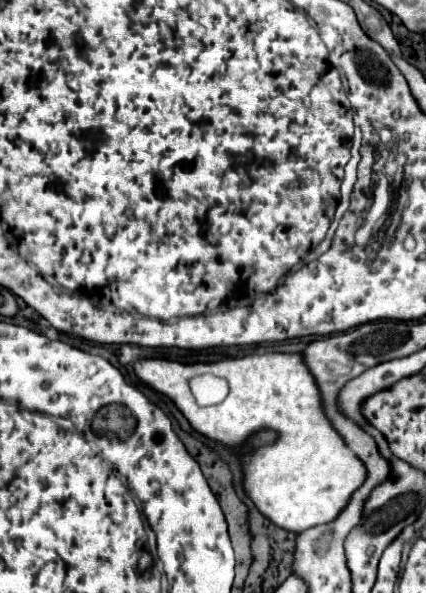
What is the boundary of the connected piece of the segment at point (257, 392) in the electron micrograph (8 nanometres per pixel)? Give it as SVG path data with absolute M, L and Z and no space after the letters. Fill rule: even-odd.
M255 354L209 364L183 364L165 358L151 358L135 364L135 376L145 386L167 396L187 418L187 422L195 432L231 450L241 452L249 442L249 438L261 430L277 432L277 440L273 444L259 446L245 454L239 454L239 462L243 468L243 492L257 506L257 510L279 528L299 534L301 530L307 530L311 526L331 522L333 518L337 518L339 510L345 508L349 496L365 480L365 468L361 466L361 460L345 446L345 442L341 442L341 436L329 426L329 420L325 418L321 408L321 394L299 354L263 354L263 356ZM207 372L225 378L229 382L229 394L221 404L199 408L189 390L189 380Z

